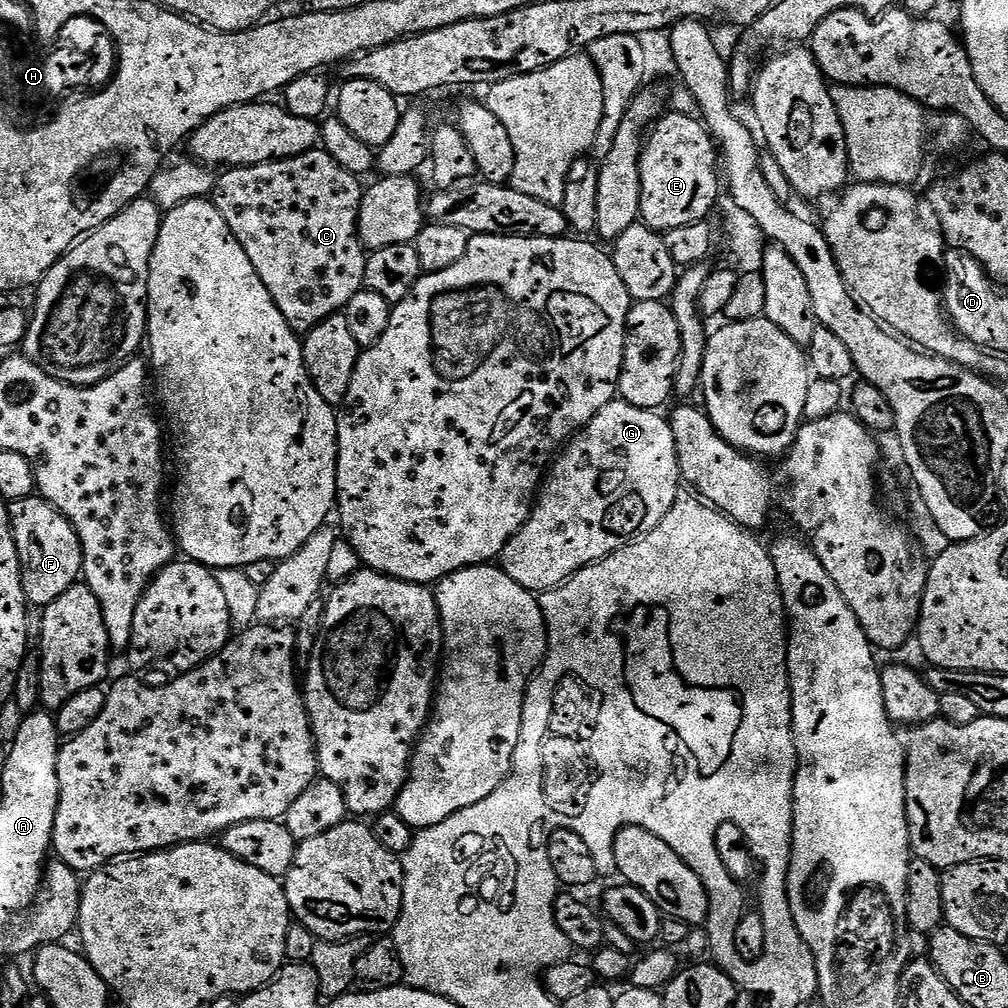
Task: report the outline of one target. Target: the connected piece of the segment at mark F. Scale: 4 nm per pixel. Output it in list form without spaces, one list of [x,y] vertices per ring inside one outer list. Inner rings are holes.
[[[39,494],[11,501],[8,513],[14,542],[18,546],[24,593],[29,605],[43,606],[54,602],[66,594],[70,586],[77,584],[84,570],[84,554],[74,526],[49,500]]]

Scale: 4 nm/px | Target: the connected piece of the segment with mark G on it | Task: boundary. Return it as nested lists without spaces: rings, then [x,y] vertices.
[[[617,398],[611,400],[585,428],[580,429],[572,437],[567,447],[559,453],[558,459],[551,465],[550,475],[543,481],[538,503],[533,507],[530,518],[524,523],[522,530],[518,530],[518,534],[514,534],[514,538],[510,538],[510,542],[506,542],[506,546],[499,554],[499,567],[503,568],[505,574],[510,578],[514,578],[514,582],[518,582],[518,586],[522,586],[527,592],[533,594],[549,592],[550,589],[558,587],[559,584],[565,584],[575,572],[580,572],[586,566],[596,563],[597,560],[604,560],[610,554],[636,543],[640,537],[650,530],[654,530],[654,526],[658,526],[658,522],[662,522],[662,518],[666,518],[670,506],[674,506],[677,496],[681,495],[682,481],[678,466],[678,454],[674,446],[672,425],[665,417],[663,420],[660,415],[659,411],[651,408],[639,408]]]

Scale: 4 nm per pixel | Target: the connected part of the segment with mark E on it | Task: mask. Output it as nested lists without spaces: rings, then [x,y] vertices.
[[[671,112],[656,121],[640,154],[640,215],[643,223],[661,234],[705,219],[720,192],[722,196],[716,141],[695,115],[683,116],[680,112]]]

